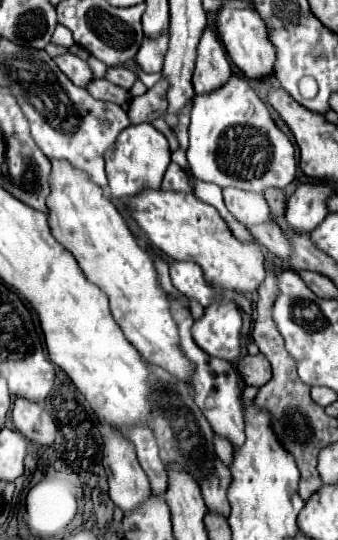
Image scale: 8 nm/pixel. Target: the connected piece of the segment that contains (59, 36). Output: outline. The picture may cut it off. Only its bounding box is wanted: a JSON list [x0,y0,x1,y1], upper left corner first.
[51,25,73,47]

